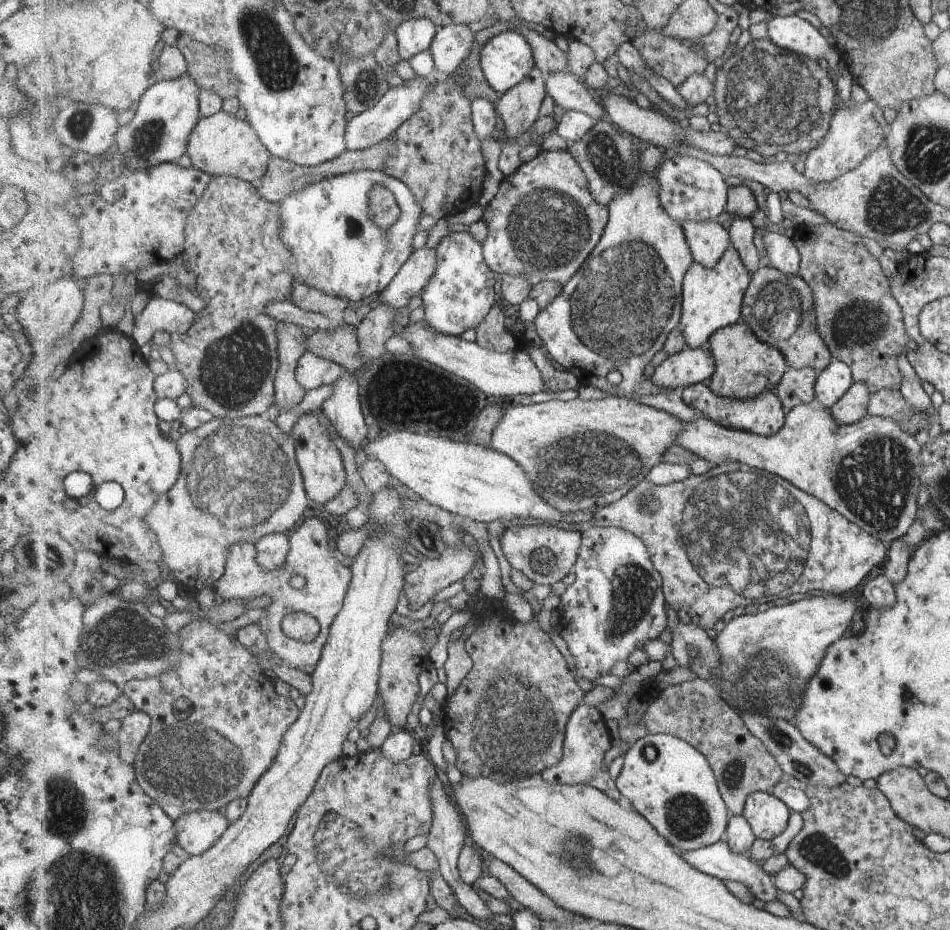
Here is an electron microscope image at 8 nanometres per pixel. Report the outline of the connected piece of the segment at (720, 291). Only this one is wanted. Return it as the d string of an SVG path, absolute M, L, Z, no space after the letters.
M731 245L715 268L701 266L694 262L684 276L682 286L681 322L685 344L689 348L703 348L718 330L736 325L742 321L744 298L752 281L748 267L741 262L737 248Z

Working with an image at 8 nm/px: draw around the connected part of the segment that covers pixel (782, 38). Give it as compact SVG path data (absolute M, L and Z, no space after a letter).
M799 16L776 17L768 23L769 37L781 49L803 54L813 60L824 58L832 71L838 70L840 52L827 42L827 37L811 22Z

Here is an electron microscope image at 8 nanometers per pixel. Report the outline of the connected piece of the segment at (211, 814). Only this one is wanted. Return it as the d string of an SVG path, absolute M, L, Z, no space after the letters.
M201 810L175 821L176 842L190 857L208 852L229 829L229 818L222 810Z

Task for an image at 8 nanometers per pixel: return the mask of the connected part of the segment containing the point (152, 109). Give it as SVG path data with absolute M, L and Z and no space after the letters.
M187 74L183 78L173 81L159 80L158 84L151 86L139 102L137 114L135 118L117 130L115 136L115 144L118 151L116 153L117 162L115 172L119 174L120 180L124 180L127 175L130 175L137 170L149 170L153 166L158 166L163 163L177 162L183 154L187 153L189 145L189 136L193 133L193 128L200 122L200 86Z

